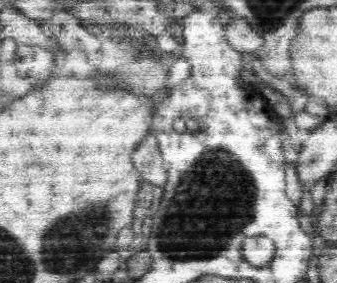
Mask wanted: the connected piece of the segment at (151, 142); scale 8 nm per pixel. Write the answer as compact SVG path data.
M153 134L141 142L141 149L137 149L137 153L133 153L133 163L137 165L137 171L141 171L143 181L160 188L165 187L168 173L163 167L157 140Z

